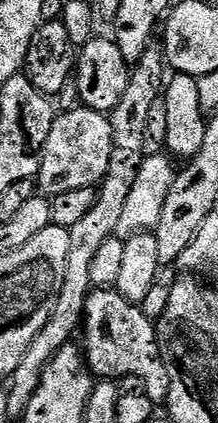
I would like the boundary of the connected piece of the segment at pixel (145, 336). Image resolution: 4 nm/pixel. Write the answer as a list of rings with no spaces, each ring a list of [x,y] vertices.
[[[93,289],[89,292],[89,299],[85,302],[85,318],[83,320],[83,354],[87,360],[87,367],[94,376],[105,381],[120,381],[129,376],[138,378],[142,382],[142,390],[154,405],[161,405],[169,398],[169,378],[167,365],[163,365],[163,357],[159,353],[157,344],[157,329],[154,320],[148,319],[141,312],[136,303],[129,303],[116,289]]]

